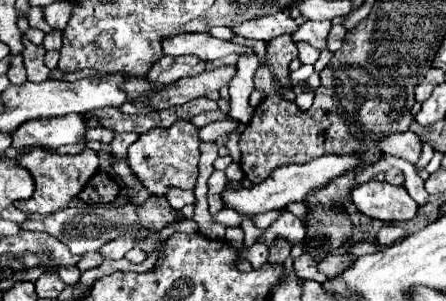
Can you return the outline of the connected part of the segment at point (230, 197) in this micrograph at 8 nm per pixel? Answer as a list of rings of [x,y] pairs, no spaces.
[[[325,155],[319,159],[313,159],[305,165],[285,165],[275,169],[275,173],[271,177],[267,177],[263,183],[253,185],[251,189],[239,189],[239,191],[229,191],[225,189],[221,193],[221,199],[225,203],[225,207],[235,209],[237,213],[245,213],[245,215],[257,215],[257,213],[267,213],[279,207],[287,207],[289,203],[295,201],[305,201],[305,197],[313,191],[323,189],[327,183],[331,183],[333,179],[355,171],[359,165],[363,163],[363,159],[357,157],[339,157],[339,155]]]

